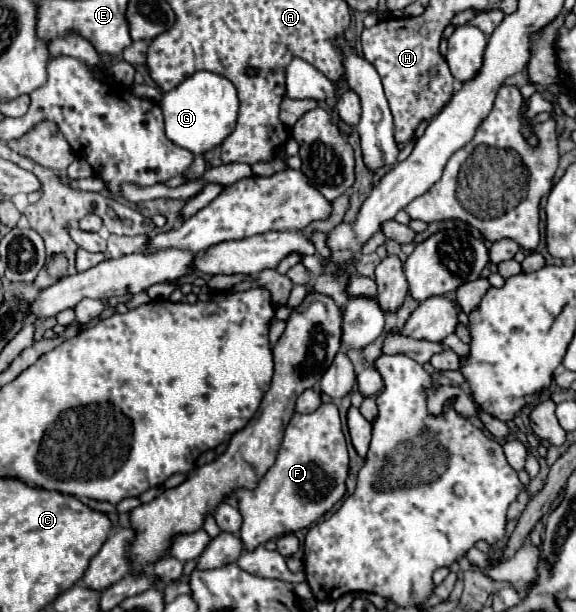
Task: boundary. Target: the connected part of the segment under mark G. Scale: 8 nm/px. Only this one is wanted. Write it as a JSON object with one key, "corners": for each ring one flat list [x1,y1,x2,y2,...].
{"corners":[[195,72,177,88,167,92,159,106,165,116,167,138,193,154,205,154,211,148,219,146,233,132,239,100,235,86,227,78,213,72]]}

